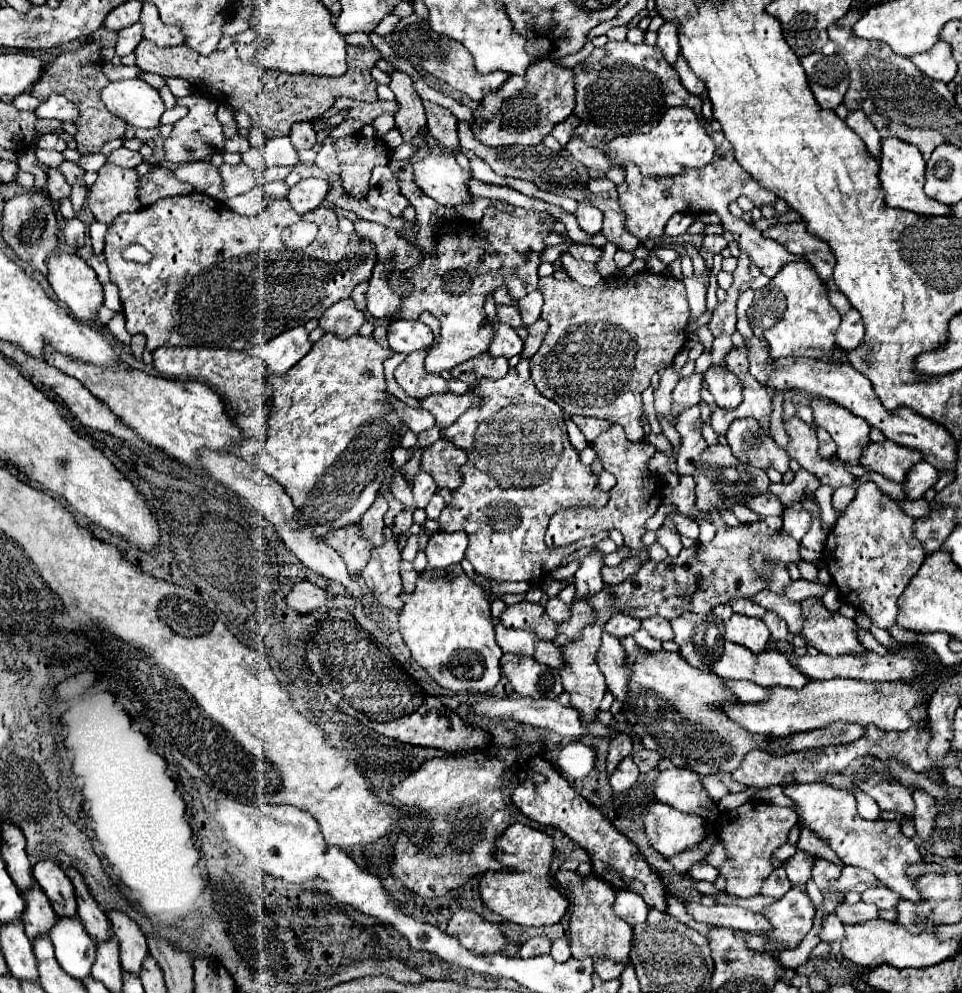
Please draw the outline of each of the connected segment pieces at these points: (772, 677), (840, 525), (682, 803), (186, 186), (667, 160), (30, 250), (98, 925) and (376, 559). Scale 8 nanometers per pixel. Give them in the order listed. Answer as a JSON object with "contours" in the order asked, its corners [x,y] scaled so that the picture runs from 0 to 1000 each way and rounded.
{"contours":[[[[755,646],[753,658],[744,666],[740,666],[738,672],[751,684],[778,684],[778,686],[784,686],[786,690],[792,690],[796,694],[807,692],[807,690],[832,694],[842,686],[811,656],[805,654],[805,656],[794,656],[794,658],[782,658],[780,654],[775,654],[771,650],[765,650],[765,648],[759,648],[759,646]]],[[[902,484],[892,490],[890,503],[871,521],[857,547],[854,559],[867,587],[873,589],[873,599],[881,603],[879,607],[900,615],[906,627],[917,633],[931,627],[933,601],[963,563],[958,547],[948,539],[948,529],[950,523],[940,519],[927,501]]],[[[696,772],[682,782],[682,805],[711,819],[728,821],[736,827],[746,823],[746,815],[738,809],[726,778],[717,774]]],[[[157,165],[156,171],[152,176],[148,176],[143,180],[143,200],[150,208],[158,206],[164,200],[170,198],[181,198],[181,196],[195,196],[202,190],[198,188],[198,184],[189,184],[185,180],[181,180],[181,174],[175,166]]],[[[696,108],[676,134],[642,138],[632,144],[632,148],[636,150],[636,164],[649,164],[655,160],[665,168],[669,176],[703,176],[711,170],[726,170],[738,164],[742,156],[742,142],[728,126],[721,112],[715,108]]],[[[25,194],[6,204],[2,215],[2,241],[23,263],[29,263],[33,269],[40,271],[48,269],[46,263],[60,249],[60,235],[62,235],[62,227],[58,221],[56,204],[50,196]]],[[[71,877],[71,883],[77,889],[79,907],[81,907],[81,923],[87,930],[89,938],[94,940],[94,944],[100,950],[112,946],[114,927],[112,927],[110,919],[102,913],[102,907],[98,905],[98,901],[94,901],[94,895],[89,893],[89,885],[85,881],[81,881],[81,877]]],[[[418,515],[407,531],[401,531],[401,545],[397,551],[387,553],[387,561],[376,575],[376,581],[393,603],[395,609],[416,615],[418,613],[418,587],[416,587],[416,555],[414,541],[428,531],[428,515]]]]}

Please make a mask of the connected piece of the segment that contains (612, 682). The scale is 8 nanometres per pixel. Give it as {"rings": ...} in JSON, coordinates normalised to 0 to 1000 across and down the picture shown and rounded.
{"rings":[[[630,635],[626,637],[626,650],[622,654],[620,668],[626,676],[626,680],[630,682],[634,698],[640,704],[649,706],[653,700],[653,684],[655,684],[651,664],[649,664],[649,654],[647,654],[644,646],[638,644],[638,639],[634,639]]]}

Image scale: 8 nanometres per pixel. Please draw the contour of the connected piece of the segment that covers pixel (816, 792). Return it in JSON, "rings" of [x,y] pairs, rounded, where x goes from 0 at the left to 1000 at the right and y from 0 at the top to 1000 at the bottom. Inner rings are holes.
{"rings":[[[857,789],[819,791],[815,799],[827,809],[827,819],[832,827],[844,837],[848,837],[854,845],[859,845],[877,871],[888,871],[888,873],[906,877],[912,886],[940,905],[946,905],[946,907],[956,905],[952,897],[952,888],[942,881],[942,873],[956,869],[958,861],[952,849],[936,837],[933,827],[896,825],[890,817],[890,805],[886,799],[859,793]]]}

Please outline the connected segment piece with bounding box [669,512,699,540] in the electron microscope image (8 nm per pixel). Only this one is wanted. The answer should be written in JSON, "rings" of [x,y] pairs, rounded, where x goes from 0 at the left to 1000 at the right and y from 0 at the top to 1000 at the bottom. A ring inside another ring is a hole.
{"rings":[[[706,516],[696,517],[695,521],[698,522],[699,526],[702,528],[705,536],[708,539],[721,544],[726,543],[727,531],[725,529],[725,525],[713,520],[711,521]]]}

